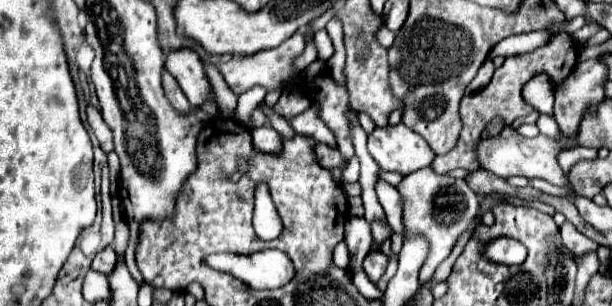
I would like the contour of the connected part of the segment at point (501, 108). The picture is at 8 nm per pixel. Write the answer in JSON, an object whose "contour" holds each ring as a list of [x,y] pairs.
{"contour":[[[559,33],[559,35],[551,37],[543,47],[539,47],[539,49],[535,49],[531,53],[507,57],[505,63],[495,69],[495,75],[493,75],[491,83],[487,87],[479,89],[477,93],[471,93],[471,95],[463,97],[461,107],[459,107],[459,115],[461,115],[461,123],[463,123],[459,141],[457,141],[457,145],[449,153],[437,155],[433,159],[433,163],[431,163],[431,169],[437,171],[439,175],[445,175],[445,173],[449,173],[449,171],[453,171],[457,167],[463,167],[463,169],[469,169],[469,171],[477,171],[479,163],[473,157],[475,155],[473,147],[481,139],[481,133],[483,133],[485,125],[491,119],[495,119],[495,117],[503,117],[505,123],[513,123],[517,117],[529,115],[533,111],[533,107],[529,107],[527,103],[523,103],[523,99],[521,99],[521,87],[533,75],[539,75],[539,73],[549,73],[549,77],[557,85],[565,83],[565,79],[573,71],[573,65],[577,65],[577,57],[579,57],[579,47],[577,47],[577,43],[573,43],[573,37],[569,33]]]}

